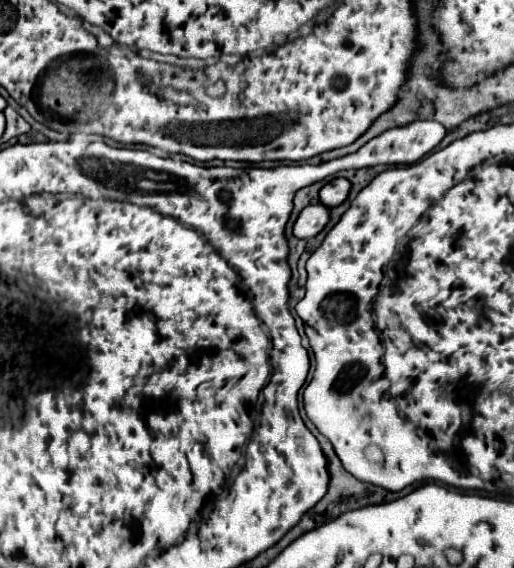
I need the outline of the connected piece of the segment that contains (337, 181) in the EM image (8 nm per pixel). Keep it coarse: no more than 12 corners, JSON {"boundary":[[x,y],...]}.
{"boundary":[[334,178],[322,186],[320,202],[336,208],[348,198],[350,182]]}

